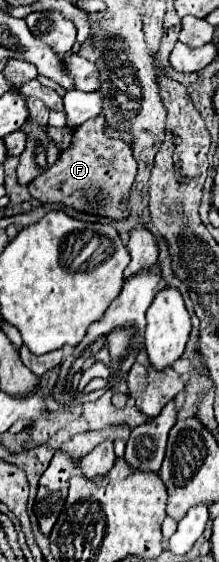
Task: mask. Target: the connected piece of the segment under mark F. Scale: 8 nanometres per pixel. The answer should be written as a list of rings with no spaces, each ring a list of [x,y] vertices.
[[[93,116],[75,128],[71,148],[61,152],[57,162],[29,184],[29,192],[43,204],[61,202],[65,206],[73,206],[75,210],[121,220],[129,216],[125,200],[135,180],[135,172],[137,162],[133,158],[131,146],[123,144],[119,138],[107,136],[105,118]]]

